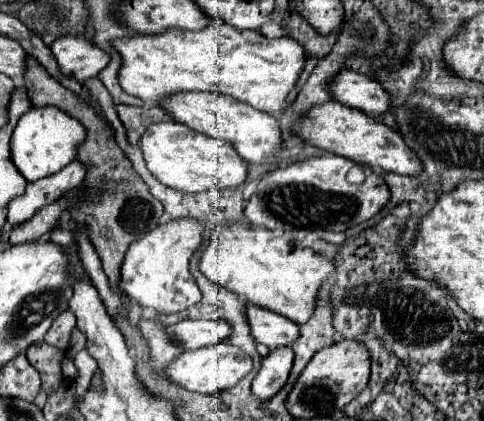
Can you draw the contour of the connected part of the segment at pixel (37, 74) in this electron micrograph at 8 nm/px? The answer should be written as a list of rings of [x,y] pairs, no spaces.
[[[29,58],[27,64],[29,64],[29,68],[25,74],[25,86],[27,86],[29,98],[33,102],[33,108],[47,106],[47,104],[57,106],[63,112],[75,116],[87,128],[87,140],[79,146],[77,160],[87,164],[85,184],[91,188],[95,186],[95,192],[91,190],[91,194],[87,194],[87,198],[83,202],[71,206],[69,212],[71,212],[71,220],[75,220],[77,224],[85,222],[89,226],[89,238],[97,248],[105,274],[109,276],[111,290],[119,292],[119,264],[123,262],[127,248],[159,224],[163,206],[159,200],[155,200],[151,196],[147,184],[139,176],[135,176],[131,162],[127,160],[123,150],[111,138],[109,126],[85,102],[81,102],[73,92],[69,92],[57,80],[53,80],[33,58]]]

